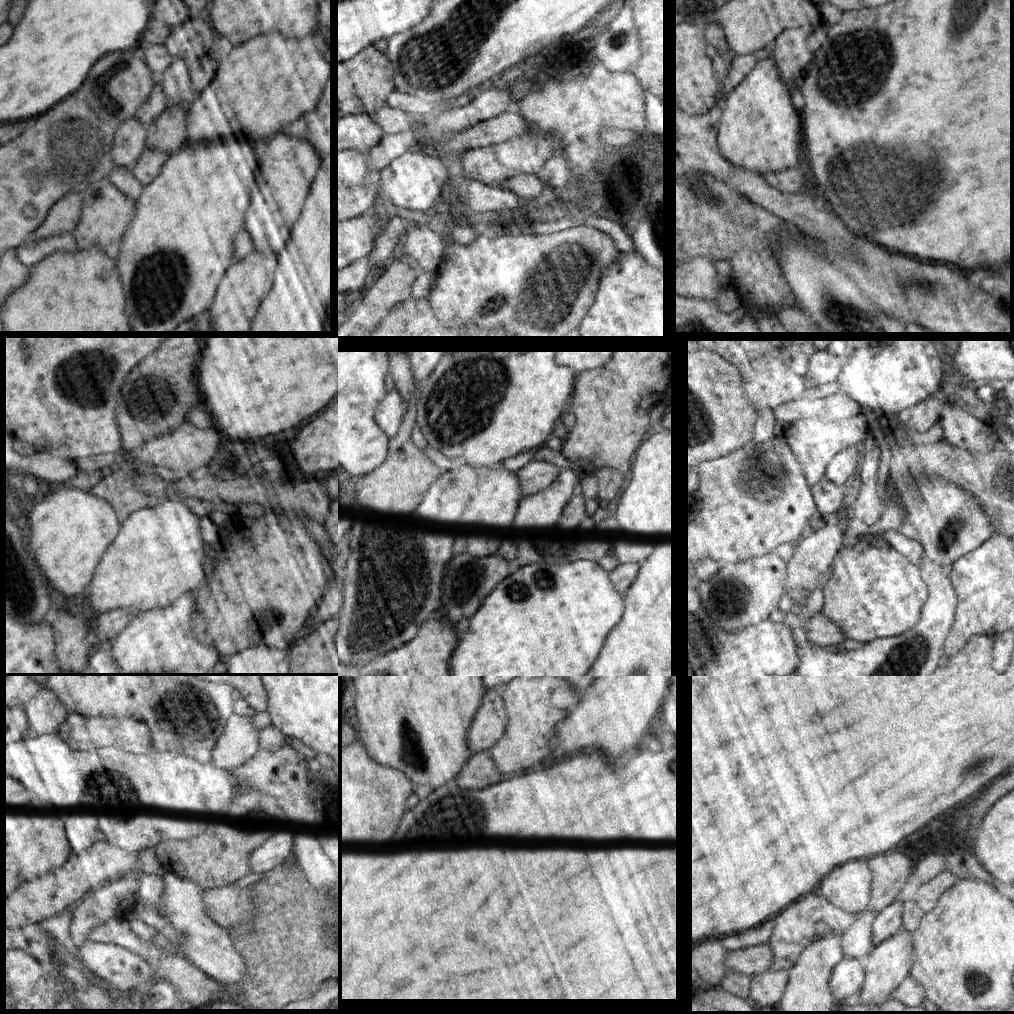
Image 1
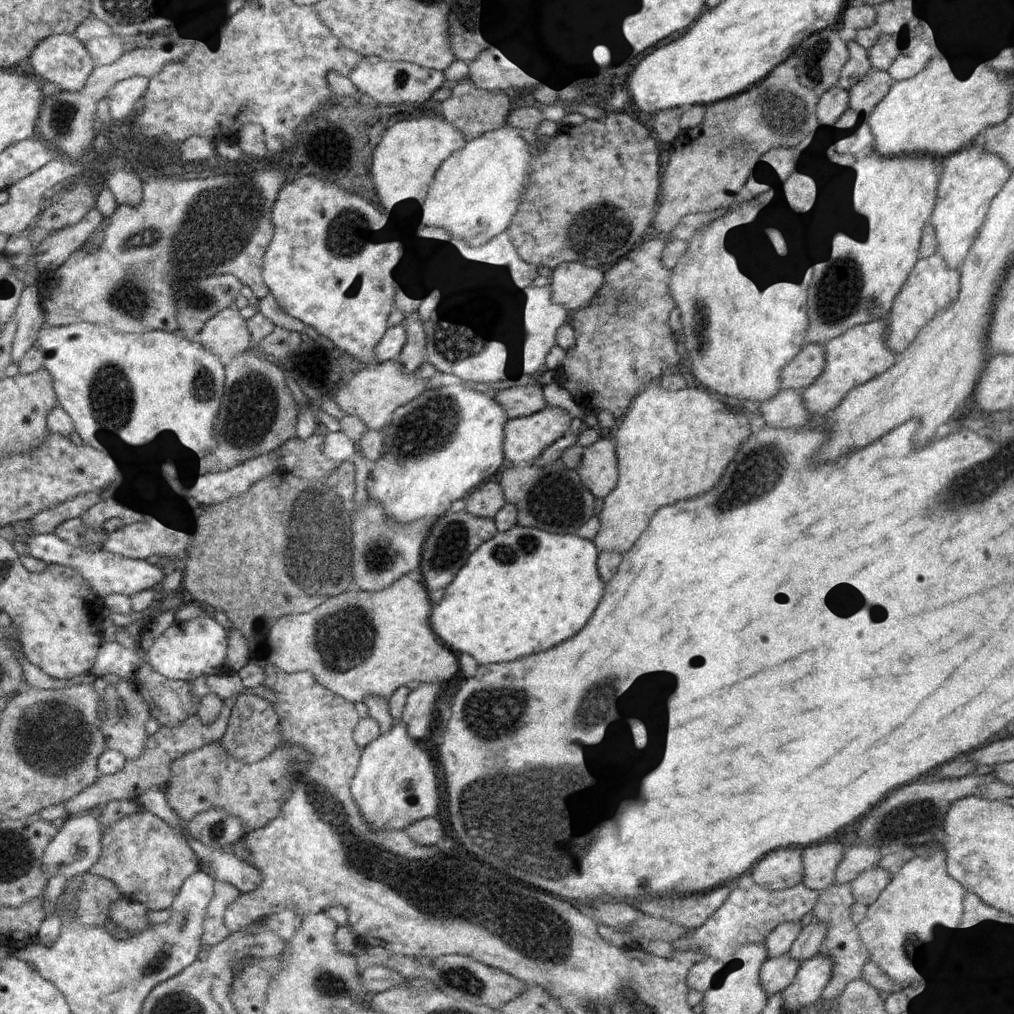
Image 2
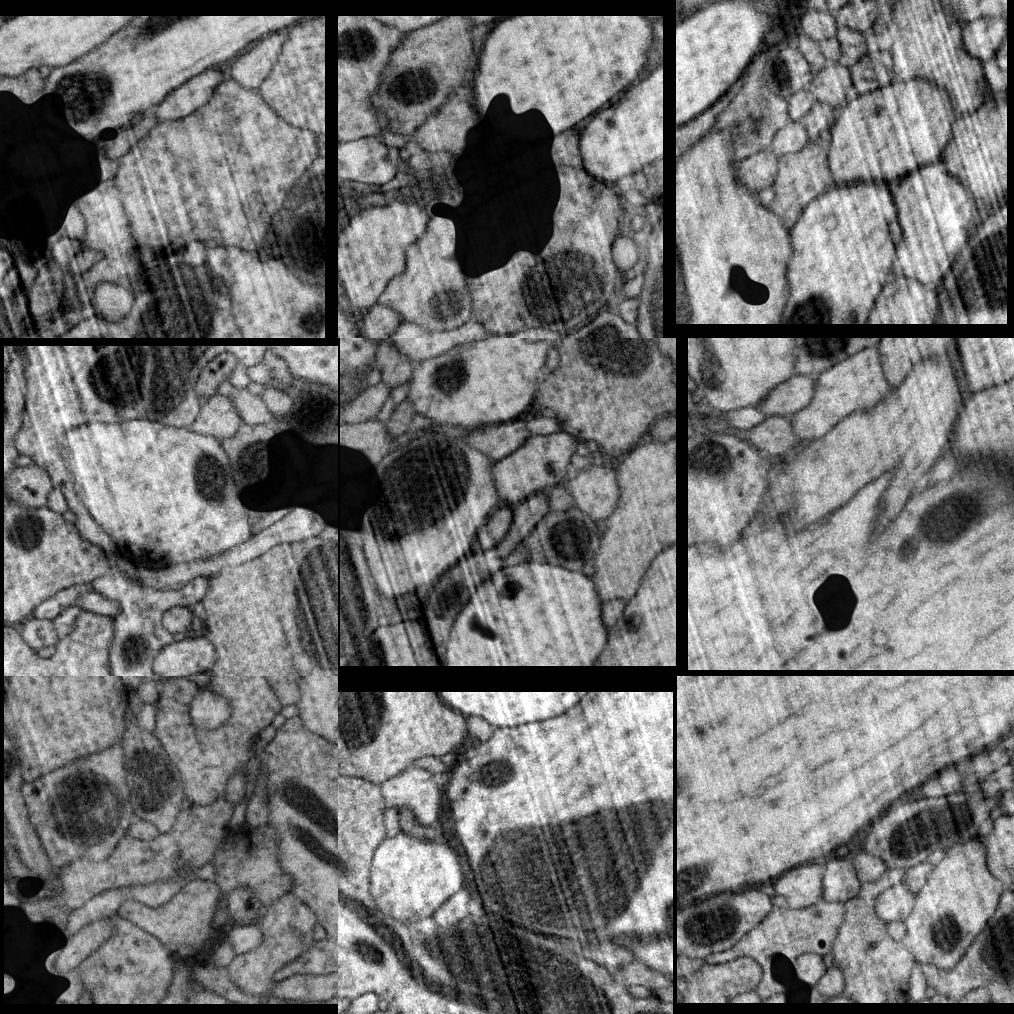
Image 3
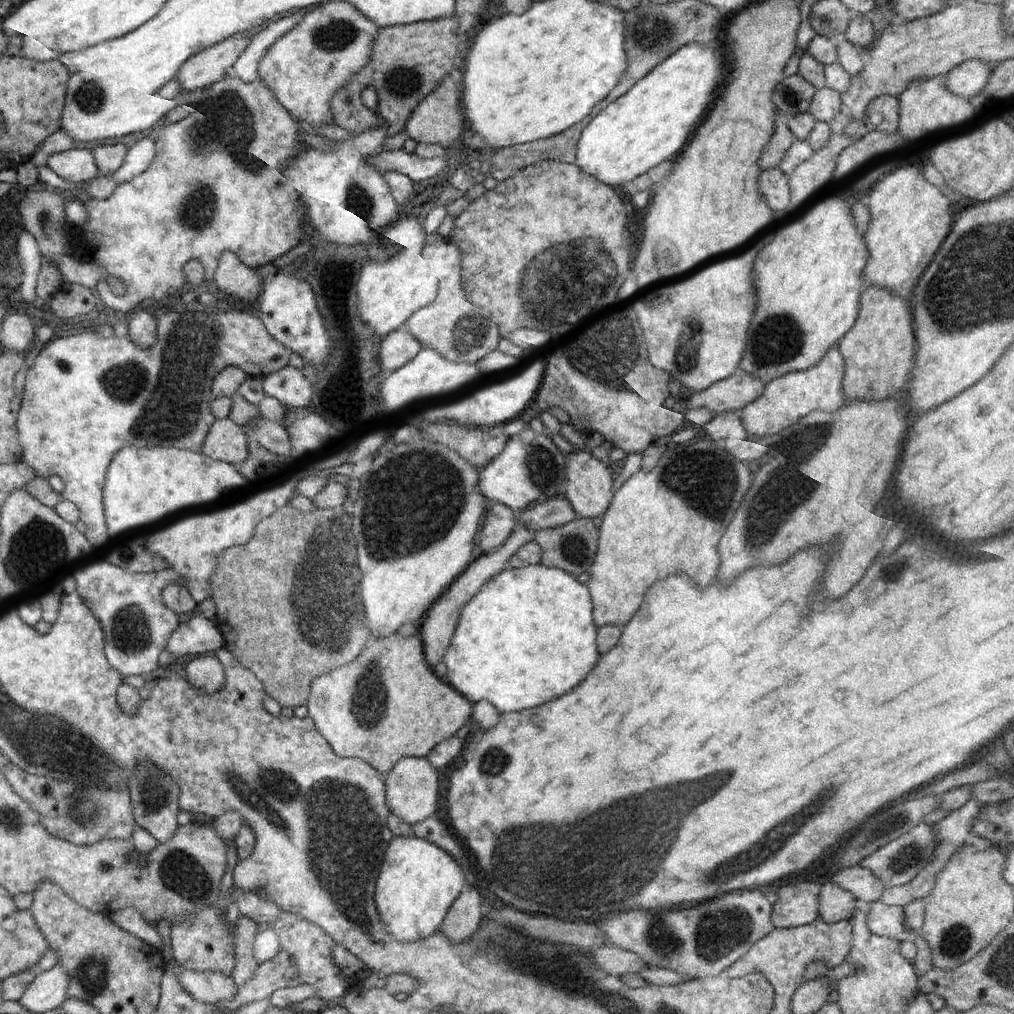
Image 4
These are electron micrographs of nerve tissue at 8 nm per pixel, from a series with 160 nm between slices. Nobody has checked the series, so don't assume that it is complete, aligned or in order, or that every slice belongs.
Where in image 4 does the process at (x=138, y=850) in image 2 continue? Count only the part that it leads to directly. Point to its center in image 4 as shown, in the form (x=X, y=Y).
(x=130, y=920)

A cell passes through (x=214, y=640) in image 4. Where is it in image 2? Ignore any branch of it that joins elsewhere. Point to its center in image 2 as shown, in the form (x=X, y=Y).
(x=108, y=574)

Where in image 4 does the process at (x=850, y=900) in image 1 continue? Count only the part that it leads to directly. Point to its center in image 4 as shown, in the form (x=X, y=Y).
(x=797, y=904)

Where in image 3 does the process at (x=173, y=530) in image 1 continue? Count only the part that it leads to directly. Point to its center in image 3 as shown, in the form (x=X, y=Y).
(x=432, y=293)

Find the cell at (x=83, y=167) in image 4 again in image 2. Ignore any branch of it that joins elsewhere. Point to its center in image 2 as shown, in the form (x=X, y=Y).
(x=63, y=60)

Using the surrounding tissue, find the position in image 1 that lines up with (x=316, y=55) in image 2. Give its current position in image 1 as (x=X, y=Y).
(x=615, y=123)

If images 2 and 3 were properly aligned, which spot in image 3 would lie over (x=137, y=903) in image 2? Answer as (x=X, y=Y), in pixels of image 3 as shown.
(x=180, y=966)

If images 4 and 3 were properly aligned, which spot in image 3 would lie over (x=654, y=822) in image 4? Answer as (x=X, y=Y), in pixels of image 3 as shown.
(x=641, y=835)

